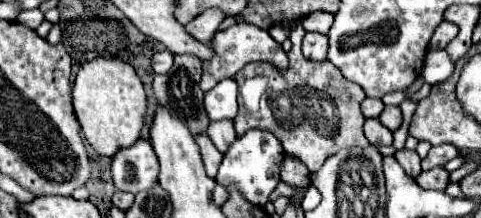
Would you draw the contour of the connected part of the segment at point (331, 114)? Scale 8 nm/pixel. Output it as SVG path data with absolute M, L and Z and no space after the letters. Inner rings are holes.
M301 24L291 26L289 39L292 42L292 48L289 51L289 70L285 74L279 74L275 68L263 62L249 62L241 70L243 78L253 78L253 76L267 78L269 98L261 100L261 106L257 112L249 112L245 106L239 106L239 112L233 118L233 124L235 124L237 136L243 136L251 128L259 128L275 134L283 150L299 158L313 174L323 166L323 162L331 154L337 154L343 148L367 146L369 142L363 136L365 118L359 108L365 98L363 88L355 82L345 80L343 74L331 62L307 60L301 52L304 35L305 29Z

